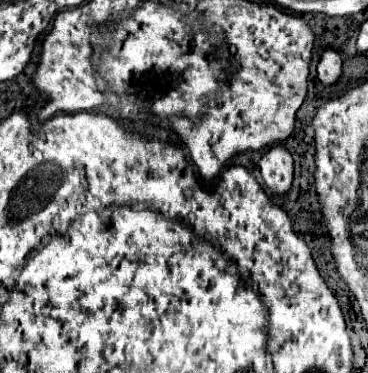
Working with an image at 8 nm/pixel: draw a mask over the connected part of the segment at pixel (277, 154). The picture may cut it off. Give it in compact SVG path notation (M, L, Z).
M272 147L262 155L260 171L266 187L274 195L284 195L288 193L294 177L292 155L284 147Z

